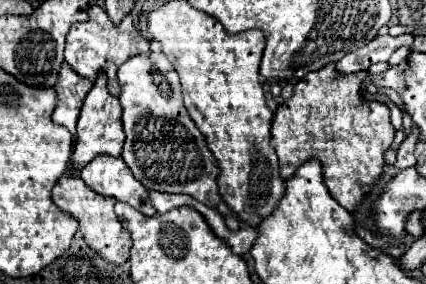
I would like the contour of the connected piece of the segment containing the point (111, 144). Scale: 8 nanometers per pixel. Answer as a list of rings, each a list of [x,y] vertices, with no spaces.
[[[98,74],[98,80],[94,82],[92,90],[88,92],[80,118],[78,118],[78,136],[76,136],[76,144],[72,150],[72,158],[70,158],[70,176],[76,176],[88,162],[92,162],[96,156],[100,154],[108,154],[118,158],[122,154],[122,144],[124,144],[124,130],[122,130],[122,108],[118,104],[118,98],[114,98],[108,90],[106,90],[106,76]]]

